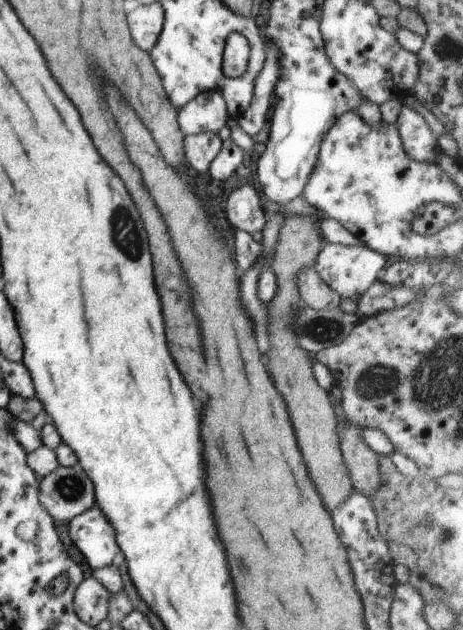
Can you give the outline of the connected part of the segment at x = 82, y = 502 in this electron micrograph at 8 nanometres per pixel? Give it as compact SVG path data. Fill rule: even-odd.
M79 463L75 467L59 466L40 479L39 501L54 520L70 522L95 505L93 483Z

